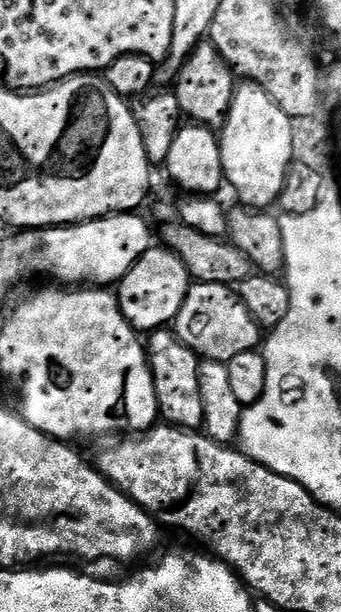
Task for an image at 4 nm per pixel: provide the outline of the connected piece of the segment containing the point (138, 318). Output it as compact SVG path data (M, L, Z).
M153 245L120 279L114 294L129 325L138 333L151 333L176 320L189 286L190 276L184 262L167 247Z

